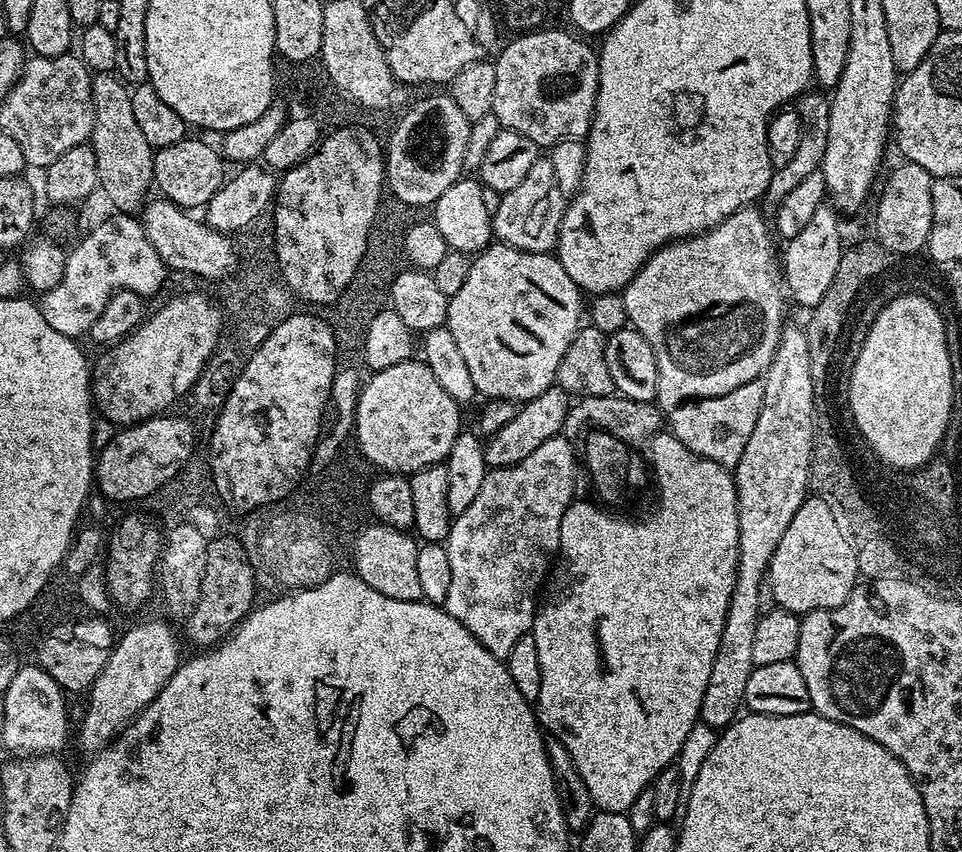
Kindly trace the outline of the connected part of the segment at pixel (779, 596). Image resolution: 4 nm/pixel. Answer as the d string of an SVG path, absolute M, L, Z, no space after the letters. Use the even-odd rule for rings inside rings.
M809 495L791 519L768 564L766 585L773 591L775 607L785 608L797 614L807 614L823 608L836 608L842 602L846 602L846 598L857 583L855 554L849 551L849 544L842 538L835 521L834 510L827 504L823 495Z

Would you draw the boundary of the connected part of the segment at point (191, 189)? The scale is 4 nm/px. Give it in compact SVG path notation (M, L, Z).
M185 138L182 142L174 142L174 146L157 148L152 158L152 178L155 187L160 187L159 195L185 210L207 206L226 179L226 164L221 153L204 140L192 139Z

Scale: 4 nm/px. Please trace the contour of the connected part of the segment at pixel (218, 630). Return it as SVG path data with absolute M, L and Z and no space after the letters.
M217 535L209 541L204 554L204 568L199 600L185 626L189 638L200 648L221 643L251 613L256 600L256 583L245 543L232 536Z

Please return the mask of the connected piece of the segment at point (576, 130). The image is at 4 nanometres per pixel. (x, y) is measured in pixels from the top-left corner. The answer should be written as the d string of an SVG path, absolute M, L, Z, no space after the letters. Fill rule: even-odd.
M533 30L517 35L516 40L512 40L500 52L500 57L494 60L496 68L494 98L491 112L496 115L501 129L509 132L517 132L518 134L526 134L526 138L530 138L530 142L534 142L537 146L551 146L562 142L563 140L584 140L587 137L592 119L596 113L596 99L598 98L598 82L600 81L600 58L595 47L591 48L587 44L587 39L581 38L579 35L568 32L544 32L545 30Z

